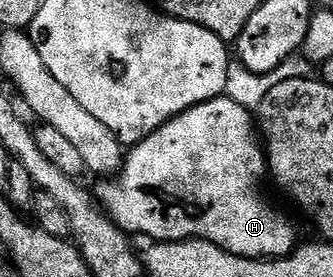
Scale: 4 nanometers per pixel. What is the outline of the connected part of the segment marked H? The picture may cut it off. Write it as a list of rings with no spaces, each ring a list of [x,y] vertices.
[[[220,96],[170,118],[148,138],[126,151],[117,176],[103,180],[97,201],[128,235],[144,234],[155,242],[211,242],[242,258],[286,258],[296,249],[295,226],[278,214],[263,195],[267,160],[252,111]]]

